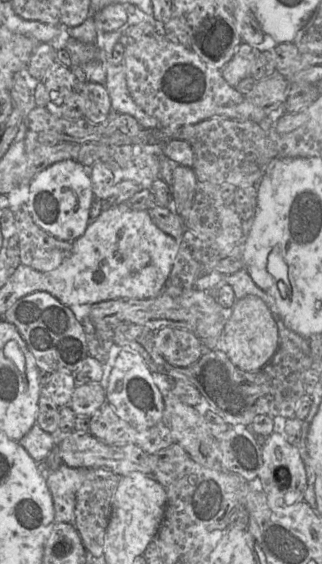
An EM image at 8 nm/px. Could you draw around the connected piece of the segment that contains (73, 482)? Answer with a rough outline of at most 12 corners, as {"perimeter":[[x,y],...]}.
{"perimeter":[[62,463],[46,476],[54,504],[54,521],[73,523],[76,491],[83,468]]}

